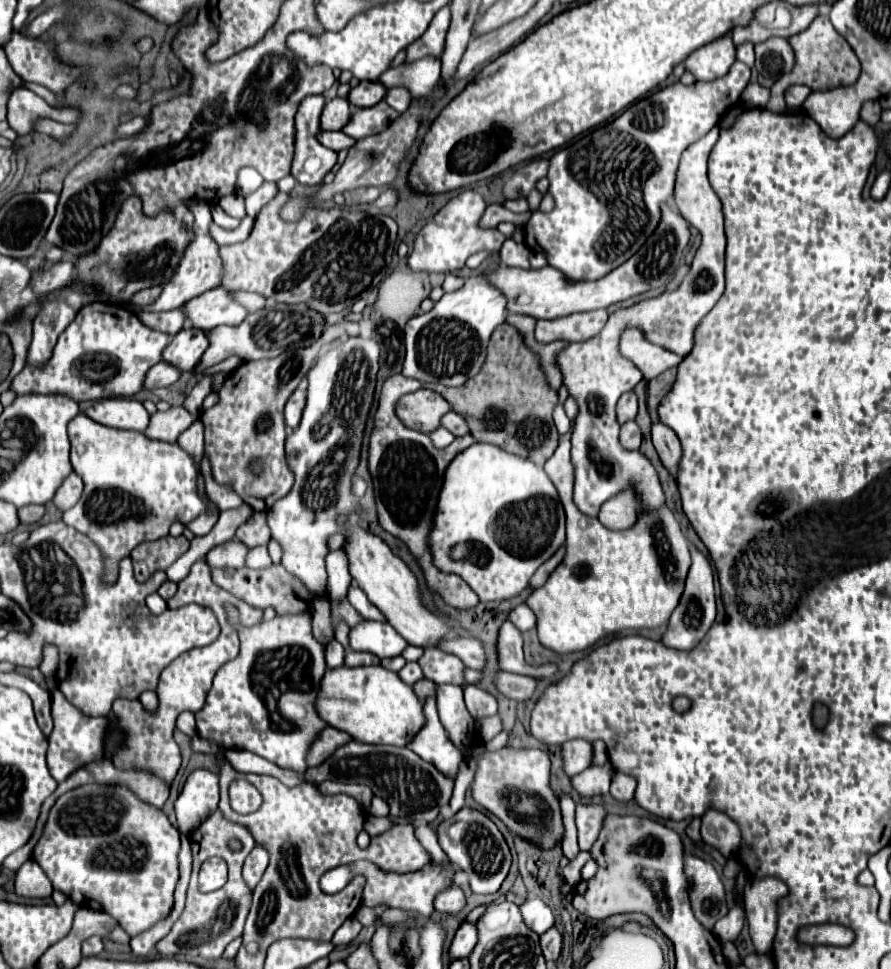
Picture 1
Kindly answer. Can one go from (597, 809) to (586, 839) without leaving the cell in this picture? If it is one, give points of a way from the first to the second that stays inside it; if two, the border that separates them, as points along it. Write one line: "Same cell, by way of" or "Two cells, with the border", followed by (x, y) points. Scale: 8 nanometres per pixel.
Same cell, by way of (588, 837)

